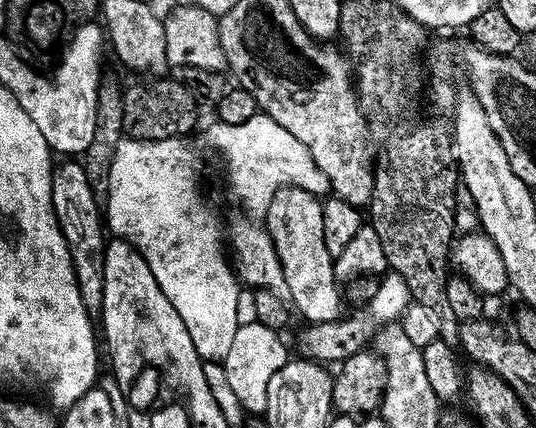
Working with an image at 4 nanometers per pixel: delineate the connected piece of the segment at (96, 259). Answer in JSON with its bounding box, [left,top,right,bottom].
[51,163,109,314]

